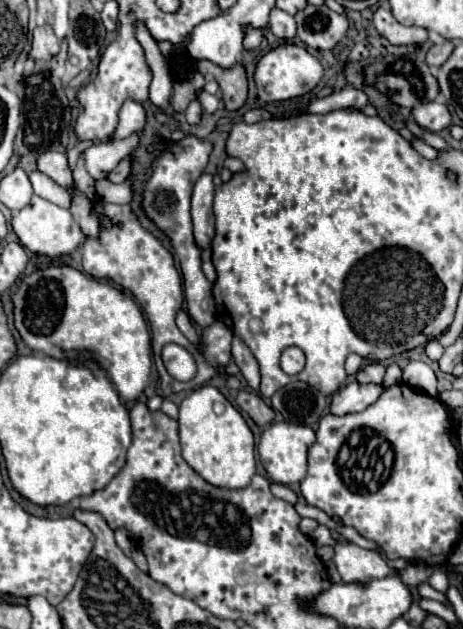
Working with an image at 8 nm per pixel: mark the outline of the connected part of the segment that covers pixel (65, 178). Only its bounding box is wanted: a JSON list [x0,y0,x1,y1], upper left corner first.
[38,152,76,196]

